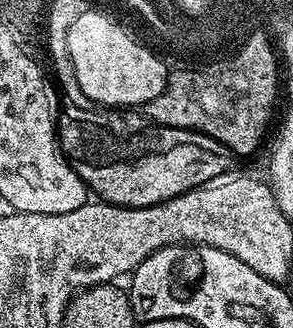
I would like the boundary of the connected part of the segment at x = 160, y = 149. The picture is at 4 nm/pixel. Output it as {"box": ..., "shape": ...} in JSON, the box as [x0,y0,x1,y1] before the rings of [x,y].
{"box":[57,116,233,209],"shape":[[[60,116],[57,121],[59,146],[67,157],[67,162],[77,171],[80,179],[87,184],[88,190],[95,193],[100,202],[108,205],[123,205],[127,209],[140,209],[150,205],[160,205],[182,193],[188,193],[193,187],[205,184],[213,175],[232,172],[233,154],[225,143],[213,139],[204,133],[181,127],[151,125],[140,133],[115,136],[102,131],[101,126],[88,125],[85,120]]]}

